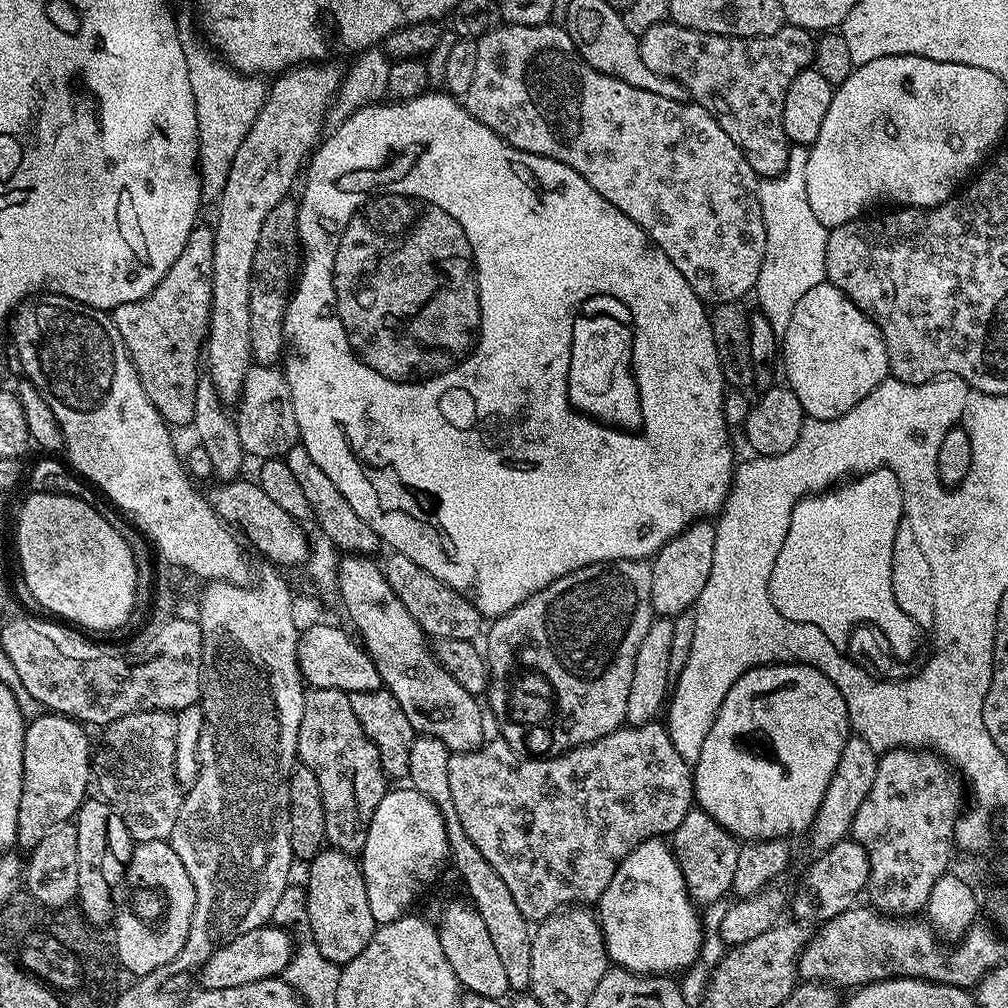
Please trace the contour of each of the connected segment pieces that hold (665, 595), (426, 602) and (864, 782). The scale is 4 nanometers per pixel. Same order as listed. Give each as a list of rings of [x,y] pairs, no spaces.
[[[697,522],[691,528],[670,538],[661,546],[651,561],[652,610],[657,617],[673,618],[687,608],[695,608],[706,582],[710,578],[710,566],[714,566],[714,538],[716,525],[712,522]]]
[[[392,552],[388,561],[383,561],[382,567],[386,582],[390,582],[390,590],[398,594],[402,600],[402,606],[410,610],[414,622],[424,632],[425,636],[441,640],[442,638],[462,638],[463,640],[475,641],[476,635],[483,633],[486,628],[485,617],[470,603],[465,596],[458,594],[446,582],[434,578],[430,570],[422,570],[418,562],[410,562],[406,554]]]
[[[855,734],[849,735],[846,746],[839,756],[838,766],[835,767],[835,774],[822,800],[822,806],[819,807],[815,822],[810,829],[810,837],[812,836],[816,849],[832,848],[849,835],[858,807],[862,806],[862,802],[870,792],[870,786],[874,784],[879,757],[879,753],[875,752],[864,738]]]

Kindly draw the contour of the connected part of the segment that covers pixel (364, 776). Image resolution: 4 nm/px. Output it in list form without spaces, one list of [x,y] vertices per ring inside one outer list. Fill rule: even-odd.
[[[314,687],[305,691],[296,755],[299,763],[314,770],[318,778],[322,810],[326,814],[325,841],[347,856],[359,857],[366,846],[370,818],[374,818],[378,802],[389,792],[390,780],[384,775],[374,742],[362,730],[362,722],[354,718],[348,693]]]

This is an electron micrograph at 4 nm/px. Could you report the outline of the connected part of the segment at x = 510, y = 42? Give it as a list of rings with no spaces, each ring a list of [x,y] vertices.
[[[504,22],[499,28],[490,30],[485,36],[479,37],[476,40],[478,74],[474,78],[474,86],[470,86],[466,97],[468,112],[474,114],[474,118],[478,118],[478,122],[490,126],[490,130],[494,130],[494,134],[498,134],[518,150],[533,152],[539,156],[549,156],[570,166],[578,174],[582,174],[582,178],[586,178],[586,182],[590,182],[590,186],[594,186],[594,190],[598,190],[598,194],[602,194],[602,198],[606,198],[606,202],[618,206],[618,210],[622,210],[622,214],[626,214],[638,226],[642,226],[642,230],[666,254],[666,258],[670,258],[670,262],[674,262],[674,266],[678,266],[682,278],[686,278],[686,282],[690,282],[690,290],[694,290],[694,294],[698,294],[698,298],[703,300],[705,305],[735,304],[743,301],[743,296],[747,292],[749,295],[755,289],[758,270],[762,270],[762,258],[766,254],[766,226],[762,218],[760,199],[756,193],[758,177],[750,166],[750,162],[746,162],[742,150],[732,141],[730,134],[726,134],[726,130],[722,130],[722,126],[718,126],[715,118],[701,104],[662,98],[662,94],[654,94],[650,90],[630,86],[630,82],[622,82],[618,78],[607,76],[591,68],[581,58],[579,50],[570,38],[567,27],[560,25],[559,28],[556,24],[559,23],[518,26]]]

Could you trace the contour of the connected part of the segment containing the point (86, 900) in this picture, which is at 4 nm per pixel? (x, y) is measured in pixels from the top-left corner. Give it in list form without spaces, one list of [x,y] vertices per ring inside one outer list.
[[[103,798],[85,799],[76,811],[74,823],[78,834],[78,890],[76,900],[89,925],[111,925],[114,920],[114,899],[112,888],[119,889],[124,883],[124,869],[127,868],[134,841],[126,830],[126,822]]]

